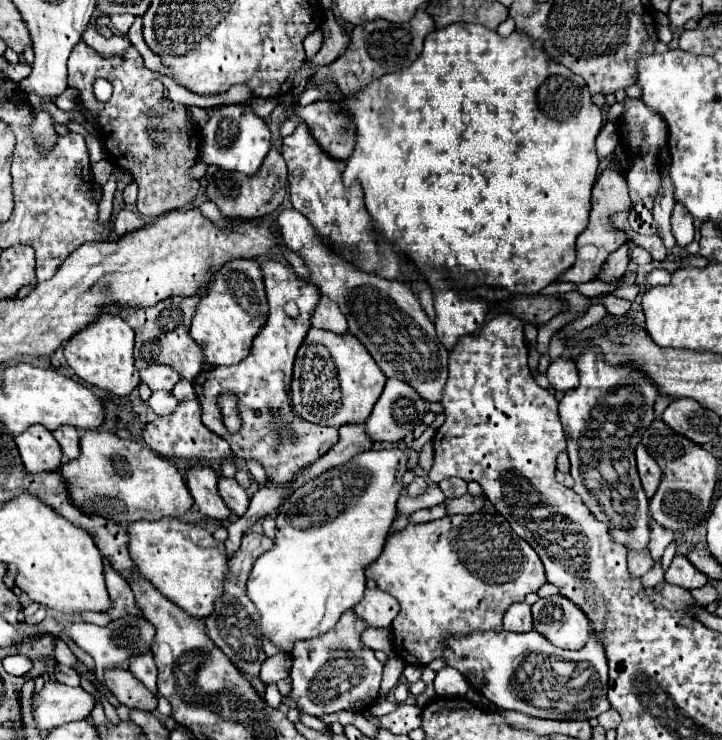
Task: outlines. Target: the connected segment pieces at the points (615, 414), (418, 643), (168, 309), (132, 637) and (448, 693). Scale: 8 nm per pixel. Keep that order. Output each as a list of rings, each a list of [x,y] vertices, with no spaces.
[[[586,349],[578,361],[580,371],[580,385],[574,391],[568,391],[564,399],[560,401],[560,421],[564,425],[564,433],[568,439],[568,455],[572,463],[572,477],[574,477],[574,491],[584,499],[592,515],[598,517],[598,521],[608,523],[610,533],[616,541],[626,545],[630,551],[644,551],[648,549],[648,499],[640,485],[640,477],[636,471],[636,459],[634,449],[638,447],[644,431],[654,421],[654,401],[658,397],[658,389],[648,381],[644,373],[638,373],[636,367],[624,367],[624,365],[608,365],[602,361],[598,349]]]
[[[484,511],[456,517],[446,515],[438,521],[408,525],[404,531],[390,535],[378,561],[366,569],[366,577],[374,579],[382,591],[398,599],[402,609],[398,613],[398,625],[392,625],[394,653],[416,667],[424,667],[442,655],[442,639],[446,633],[458,635],[476,629],[502,631],[502,615],[506,609],[522,603],[528,593],[536,593],[546,583],[544,567],[536,551],[522,537],[516,537],[504,517]]]
[[[204,293],[196,297],[172,297],[168,301],[162,301],[156,307],[148,309],[132,309],[132,307],[120,307],[120,317],[136,331],[136,347],[134,347],[134,365],[136,369],[144,369],[152,363],[162,363],[174,367],[182,379],[194,381],[194,377],[202,371],[202,359],[204,353],[200,345],[188,335],[190,321],[196,313],[198,301]]]
[[[122,617],[112,621],[108,627],[98,627],[98,625],[90,625],[90,623],[64,623],[64,631],[68,637],[72,637],[72,641],[76,641],[78,647],[82,647],[86,653],[90,653],[96,661],[96,669],[98,669],[98,677],[102,675],[104,667],[114,667],[120,665],[124,661],[128,661],[132,657],[132,653],[140,653],[146,647],[150,647],[152,639],[154,639],[154,627],[144,619],[144,617]]]
[[[444,667],[436,673],[434,687],[440,697],[464,697],[468,691],[466,679],[452,667]]]

